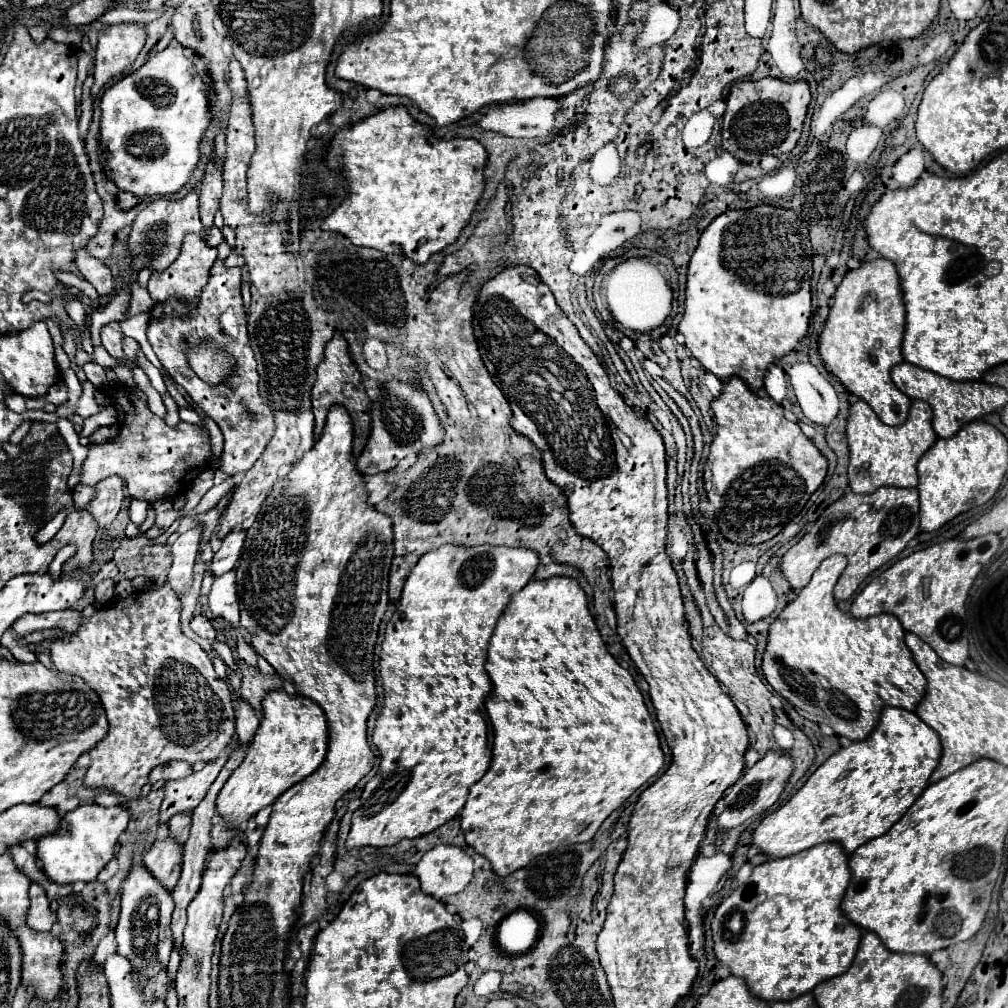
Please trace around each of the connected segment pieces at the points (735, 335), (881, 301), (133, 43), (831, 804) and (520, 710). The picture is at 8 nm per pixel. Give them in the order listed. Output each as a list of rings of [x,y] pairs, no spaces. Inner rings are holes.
[[[760,204],[756,208],[748,208],[748,210],[728,210],[724,214],[720,214],[700,236],[700,244],[690,260],[688,266],[688,282],[686,282],[686,310],[684,310],[684,318],[678,324],[678,332],[682,332],[686,336],[686,346],[690,348],[692,356],[700,360],[700,364],[712,372],[714,376],[718,376],[722,382],[726,382],[730,376],[740,376],[754,392],[758,392],[762,388],[762,380],[764,380],[764,372],[768,368],[768,364],[772,364],[774,360],[782,358],[784,354],[788,354],[790,350],[796,348],[796,344],[808,334],[810,328],[810,318],[812,318],[812,258],[814,258],[814,250],[812,244],[808,240],[808,232],[802,230],[802,220],[794,210],[788,208],[780,208],[780,206],[770,206],[770,204]],[[788,250],[796,250],[800,252],[800,256],[790,258]]]
[[[876,258],[850,270],[840,282],[832,302],[830,316],[818,340],[820,358],[830,374],[834,374],[848,392],[862,398],[890,426],[908,418],[910,398],[902,394],[890,378],[892,366],[904,360],[902,334],[906,330],[906,308],[900,290],[900,274],[894,262]]]
[[[114,24],[98,32],[98,50],[94,62],[94,86],[90,96],[96,98],[102,86],[116,74],[126,74],[134,66],[146,40],[140,24]]]
[[[886,706],[872,734],[860,742],[852,742],[832,754],[820,768],[816,768],[804,786],[776,812],[768,814],[752,834],[752,844],[766,852],[770,858],[784,858],[798,854],[822,842],[838,842],[848,854],[868,840],[888,832],[900,816],[918,800],[928,788],[932,772],[938,768],[942,756],[942,744],[938,734],[922,722],[914,712],[896,706]]]
[[[554,576],[548,580],[530,580],[512,600],[510,606],[504,610],[502,618],[496,624],[496,630],[490,638],[488,646],[488,660],[486,660],[488,676],[494,684],[490,698],[486,700],[486,712],[494,728],[494,750],[492,750],[492,764],[490,770],[482,780],[478,780],[468,794],[468,802],[462,808],[460,814],[460,826],[466,834],[466,844],[472,846],[478,854],[482,854],[490,864],[492,870],[498,876],[508,876],[520,868],[524,868],[528,862],[532,862],[540,854],[548,854],[556,850],[560,844],[576,844],[576,842],[588,842],[594,838],[602,822],[620,808],[642,784],[646,784],[654,774],[658,774],[666,766],[666,756],[660,748],[660,740],[656,734],[656,728],[652,724],[652,718],[648,714],[648,708],[644,704],[644,698],[632,678],[632,674],[622,668],[616,658],[608,652],[594,618],[588,610],[586,594],[580,588],[580,584],[574,578],[568,576]]]

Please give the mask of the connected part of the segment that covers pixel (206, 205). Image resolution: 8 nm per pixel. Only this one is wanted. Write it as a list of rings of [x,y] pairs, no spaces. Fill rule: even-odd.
[[[212,156],[212,162],[208,164],[206,176],[202,180],[202,194],[200,194],[200,218],[202,218],[202,226],[206,232],[214,228],[214,212],[220,210],[220,198],[222,198],[222,172],[214,166],[214,156]]]

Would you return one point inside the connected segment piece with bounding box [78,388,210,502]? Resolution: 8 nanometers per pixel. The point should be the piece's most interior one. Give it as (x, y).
(158, 462)

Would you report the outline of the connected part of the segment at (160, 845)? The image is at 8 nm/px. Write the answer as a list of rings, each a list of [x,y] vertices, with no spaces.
[[[172,838],[156,840],[142,856],[142,864],[168,892],[172,892],[182,870],[182,846],[178,846]]]

